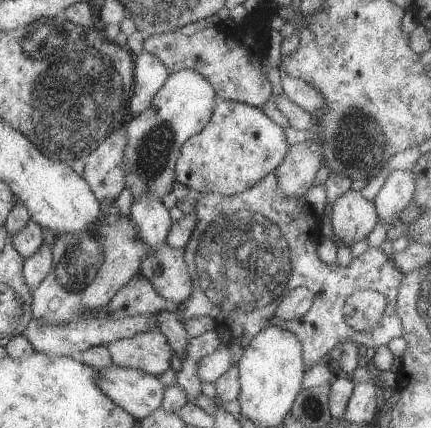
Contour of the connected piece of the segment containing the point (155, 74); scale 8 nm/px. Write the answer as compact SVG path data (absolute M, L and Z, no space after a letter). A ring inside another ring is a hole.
M145 51L134 56L134 87L130 96L128 112L137 116L151 107L154 97L164 85L169 71L164 62L155 55Z

